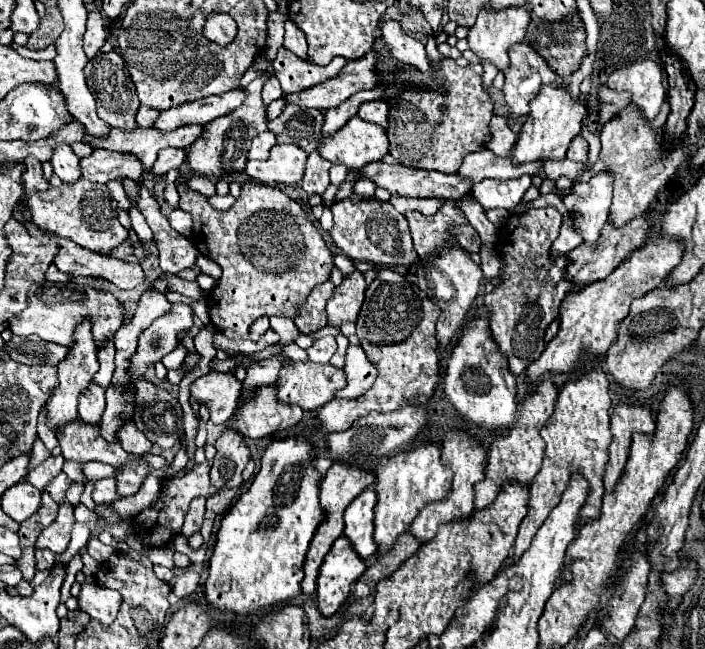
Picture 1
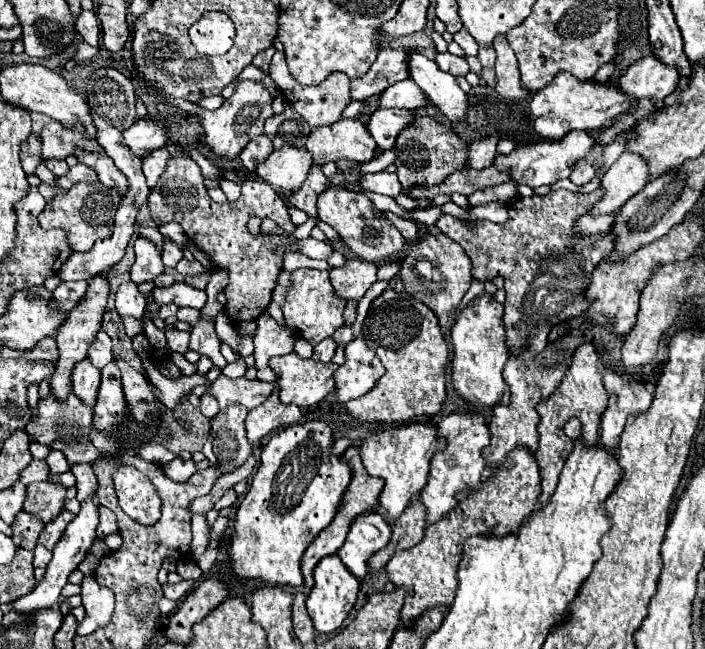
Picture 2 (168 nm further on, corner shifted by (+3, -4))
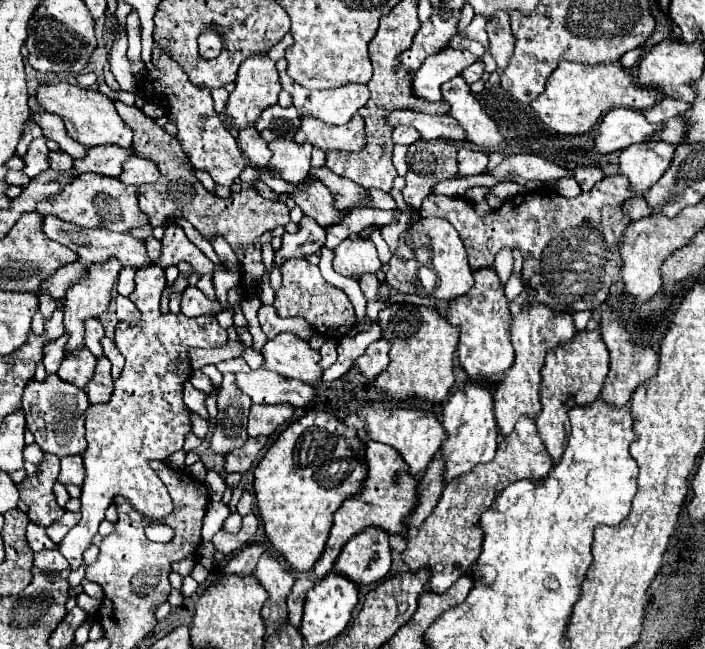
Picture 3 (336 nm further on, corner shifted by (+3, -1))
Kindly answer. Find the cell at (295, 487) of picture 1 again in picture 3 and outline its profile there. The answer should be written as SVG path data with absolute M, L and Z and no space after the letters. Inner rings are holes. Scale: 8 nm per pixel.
M309 411L305 417L293 421L269 447L265 457L255 469L255 495L259 515L265 525L265 533L273 543L273 549L279 551L295 571L311 571L317 559L323 555L329 529L333 525L333 513L341 503L357 495L367 479L367 459L363 445L365 435L357 429L347 427L335 415L327 411Z

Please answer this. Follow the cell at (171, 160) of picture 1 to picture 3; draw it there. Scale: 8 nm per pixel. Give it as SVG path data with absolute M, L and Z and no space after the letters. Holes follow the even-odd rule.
M129 157L123 163L123 173L119 175L119 181L135 187L143 183L155 183L157 179L159 179L159 169L155 169L155 163L139 157Z

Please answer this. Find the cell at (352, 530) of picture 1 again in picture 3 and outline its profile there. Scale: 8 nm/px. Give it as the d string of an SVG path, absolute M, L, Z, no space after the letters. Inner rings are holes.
M365 529L343 547L333 571L341 573L355 585L369 585L387 575L391 569L389 535L381 529Z

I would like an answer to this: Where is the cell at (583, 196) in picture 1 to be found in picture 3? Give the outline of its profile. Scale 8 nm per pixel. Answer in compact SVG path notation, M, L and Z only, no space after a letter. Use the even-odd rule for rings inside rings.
M651 141L631 145L621 151L621 173L629 177L631 193L645 193L669 169L675 145L665 141Z

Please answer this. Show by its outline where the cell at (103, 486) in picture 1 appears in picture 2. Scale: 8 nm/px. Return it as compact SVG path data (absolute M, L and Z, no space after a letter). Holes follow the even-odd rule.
M73 464L71 472L77 478L77 500L79 502L85 502L87 498L97 494L99 484L97 484L97 478L95 478L95 474L93 474L89 464Z

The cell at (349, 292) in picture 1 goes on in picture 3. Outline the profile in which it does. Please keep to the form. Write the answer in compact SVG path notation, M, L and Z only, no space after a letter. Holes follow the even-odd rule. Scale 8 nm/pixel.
M345 239L333 249L333 269L345 277L377 273L381 263L371 239Z

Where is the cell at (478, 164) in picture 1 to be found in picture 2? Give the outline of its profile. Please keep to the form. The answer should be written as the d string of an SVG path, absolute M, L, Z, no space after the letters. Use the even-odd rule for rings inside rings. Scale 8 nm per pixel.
M569 132L559 142L537 142L537 144L517 144L511 154L497 154L493 160L493 168L499 172L507 172L509 178L517 184L527 184L531 188L539 188L543 184L553 184L559 178L569 178L571 164L577 158L585 158L589 148L593 146L593 138L587 132Z

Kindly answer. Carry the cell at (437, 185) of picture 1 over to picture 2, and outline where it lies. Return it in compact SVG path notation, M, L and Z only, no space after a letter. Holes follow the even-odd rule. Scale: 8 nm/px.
M493 166L491 168L483 168L483 170L467 168L463 172L459 170L459 172L453 172L451 176L447 176L447 180L443 184L435 184L431 188L415 186L415 188L407 190L405 194L415 198L415 200L435 198L437 194L453 194L453 192L471 196L475 190L481 190L481 188L487 188L487 186L495 186L495 184L503 184L507 180L509 180L509 176L505 172L497 172Z

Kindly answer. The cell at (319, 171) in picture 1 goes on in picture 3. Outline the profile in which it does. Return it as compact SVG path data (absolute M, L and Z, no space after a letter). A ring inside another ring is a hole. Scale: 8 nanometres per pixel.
M303 217L301 231L295 235L285 233L281 249L275 253L275 265L281 267L287 259L303 259L311 253L317 253L325 243L325 229L319 227L311 217Z

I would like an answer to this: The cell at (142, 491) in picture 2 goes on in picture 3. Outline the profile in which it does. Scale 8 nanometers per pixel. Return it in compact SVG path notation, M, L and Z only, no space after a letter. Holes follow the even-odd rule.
M149 265L137 271L135 275L135 291L129 295L129 299L137 305L139 313L141 313L141 323L137 325L129 325L129 323L119 323L115 327L115 347L119 349L119 353L125 357L125 367L121 371L121 377L115 379L113 383L113 395L109 401L99 403L99 405L89 405L87 413L85 413L85 427L87 427L87 449L83 453L83 461L85 461L85 483L83 483L83 491L81 491L81 521L63 537L63 541L59 543L59 551L63 557L67 557L71 569L77 569L83 561L83 553L85 549L91 545L93 535L99 529L99 523L105 519L105 509L113 503L113 497L123 495L127 499L131 499L133 507L159 521L165 519L173 505L171 505L171 497L163 485L163 481L155 475L155 471L151 469L151 461L165 461L171 453L183 449L185 437L191 431L191 411L189 407L183 403L183 385L185 381L191 377L191 363L189 363L189 349L191 347L223 347L227 343L227 329L223 329L219 325L216 317L201 316L187 317L183 314L167 315L161 313L161 293L165 289L165 271L157 265Z

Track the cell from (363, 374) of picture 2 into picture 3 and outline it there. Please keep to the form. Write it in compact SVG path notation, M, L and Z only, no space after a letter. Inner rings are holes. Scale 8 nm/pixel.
M379 339L367 347L367 351L355 361L355 365L367 379L375 379L389 365L389 349L391 343L387 339Z

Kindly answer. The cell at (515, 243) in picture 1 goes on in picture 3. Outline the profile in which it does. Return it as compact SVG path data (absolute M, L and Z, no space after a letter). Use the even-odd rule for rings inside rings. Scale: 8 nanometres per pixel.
M613 175L603 181L599 181L591 191L581 193L573 199L565 199L557 195L551 189L539 189L533 193L515 195L511 199L505 199L505 203L487 213L477 215L473 209L473 203L465 197L447 197L447 195L429 195L419 215L421 217L441 217L447 219L463 239L463 245L469 255L469 267L473 271L479 267L491 267L495 255L501 251L501 247L519 249L525 257L523 265L523 283L537 291L535 299L543 305L549 305L553 311L585 311L585 309L597 309L609 295L609 289L613 283L619 281L619 269L621 269L621 257L619 257L619 243L625 227L631 223L631 217L623 213L623 203L631 197L643 197L643 195L631 195L629 181L623 175Z

